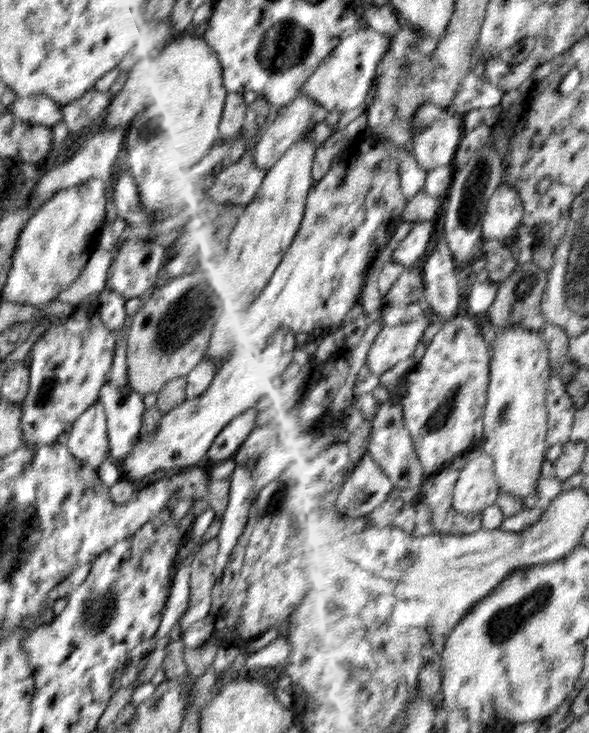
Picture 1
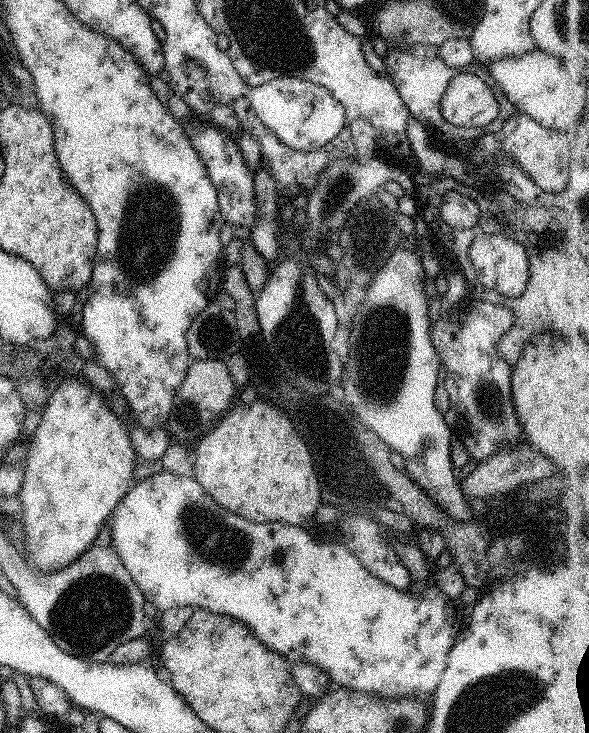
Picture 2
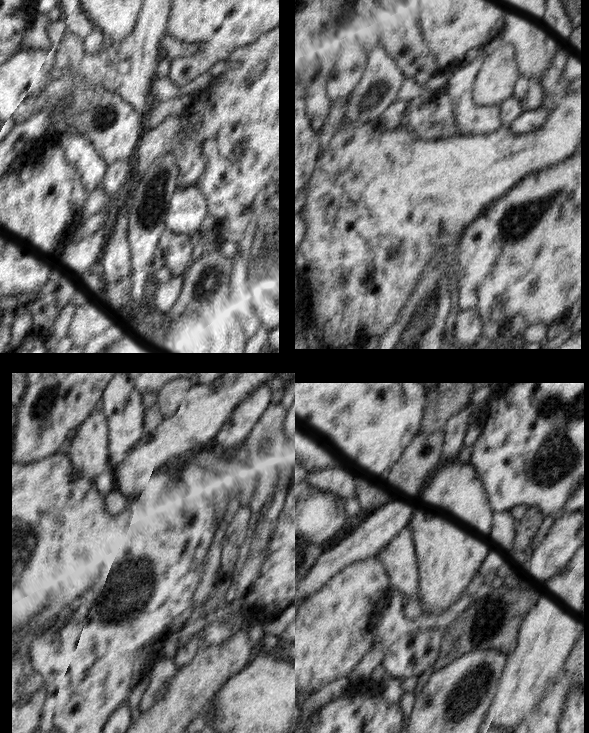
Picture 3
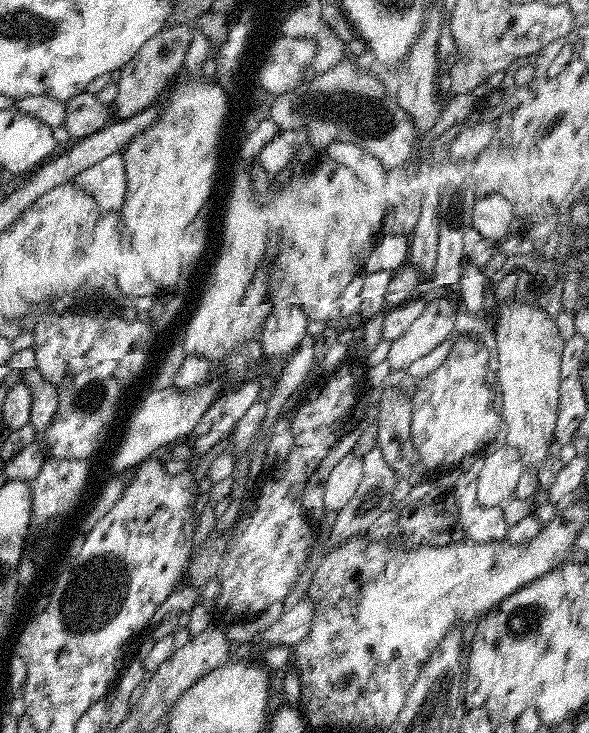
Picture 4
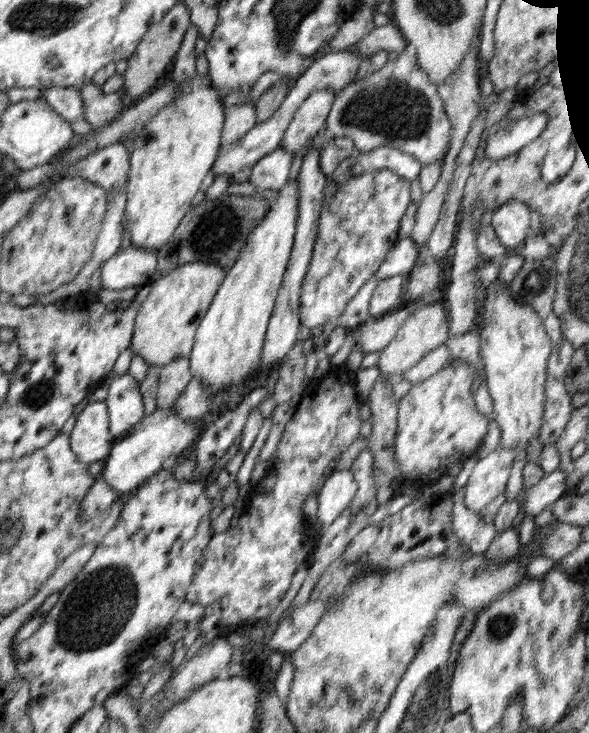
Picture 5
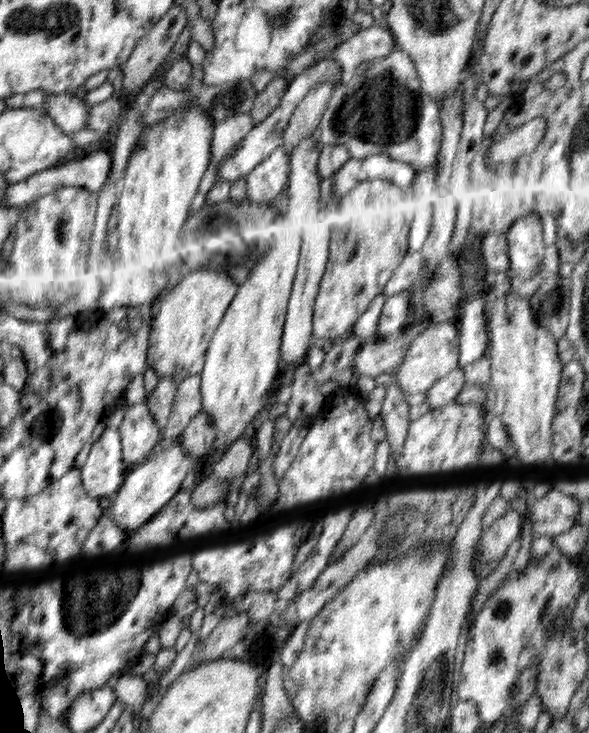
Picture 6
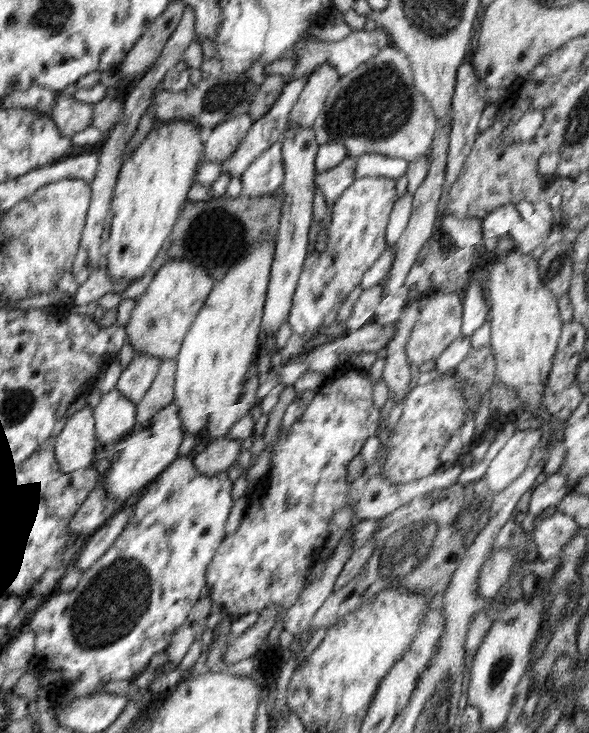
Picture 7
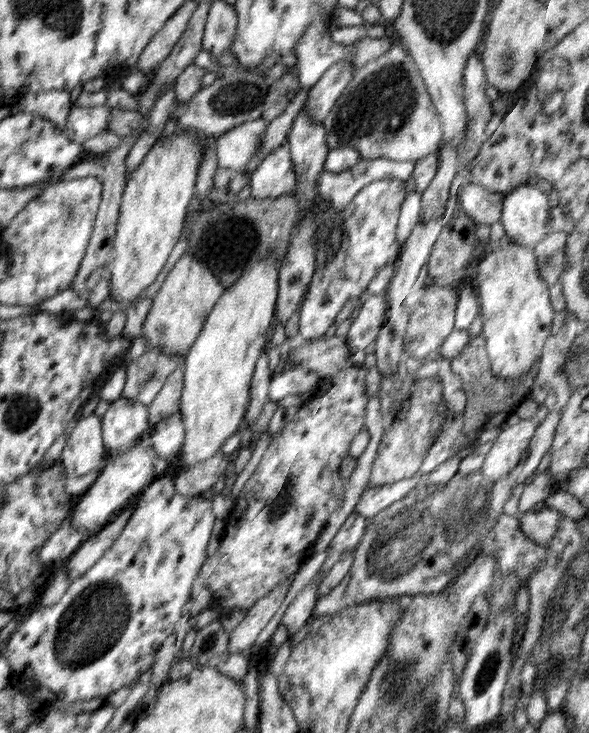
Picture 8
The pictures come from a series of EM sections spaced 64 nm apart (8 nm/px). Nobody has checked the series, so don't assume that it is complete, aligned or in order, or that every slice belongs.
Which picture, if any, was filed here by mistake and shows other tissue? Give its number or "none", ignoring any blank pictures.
2

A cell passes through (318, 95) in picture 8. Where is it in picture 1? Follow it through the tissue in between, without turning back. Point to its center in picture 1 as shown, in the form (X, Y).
(303, 113)

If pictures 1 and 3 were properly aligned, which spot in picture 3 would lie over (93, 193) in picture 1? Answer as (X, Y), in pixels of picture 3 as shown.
(376, 569)

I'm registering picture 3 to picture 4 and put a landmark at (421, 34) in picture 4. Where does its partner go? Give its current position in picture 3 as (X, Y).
(146, 24)

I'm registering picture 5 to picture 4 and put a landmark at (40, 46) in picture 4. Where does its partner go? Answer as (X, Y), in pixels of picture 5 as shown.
(52, 38)

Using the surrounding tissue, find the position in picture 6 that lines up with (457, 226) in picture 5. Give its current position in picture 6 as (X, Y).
(468, 242)

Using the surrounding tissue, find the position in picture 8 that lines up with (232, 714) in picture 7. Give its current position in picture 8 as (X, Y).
(224, 709)

